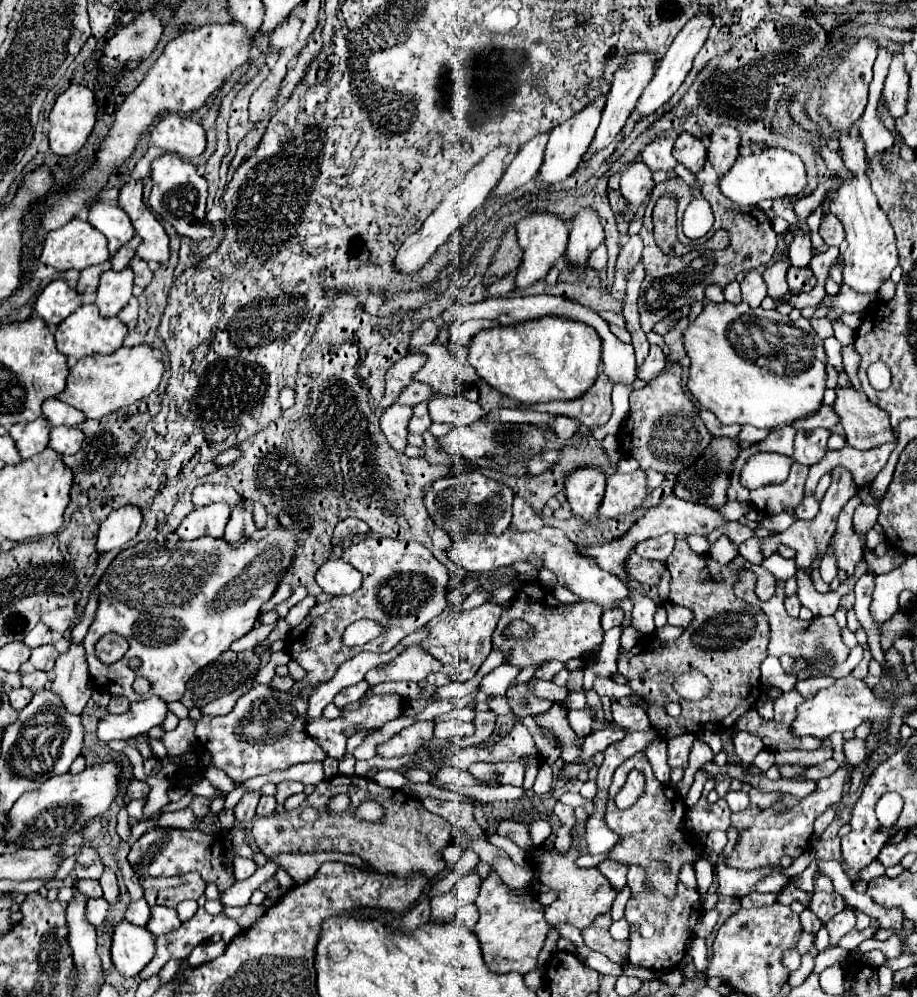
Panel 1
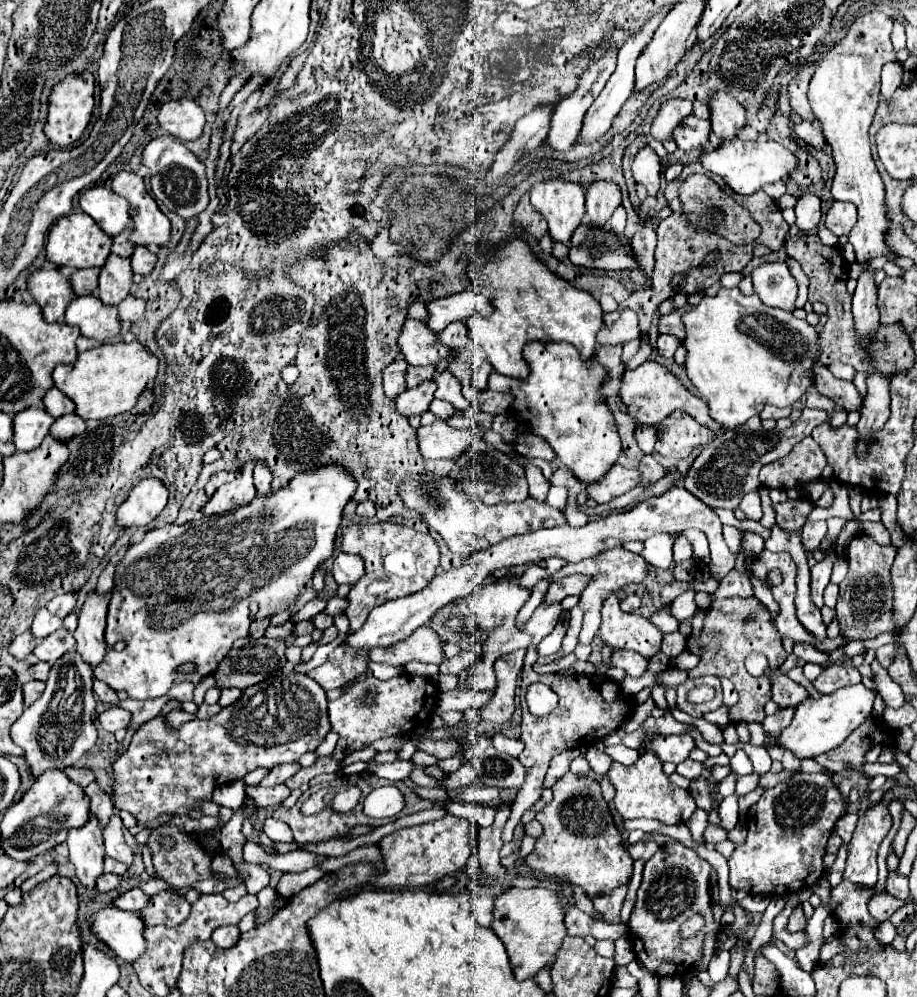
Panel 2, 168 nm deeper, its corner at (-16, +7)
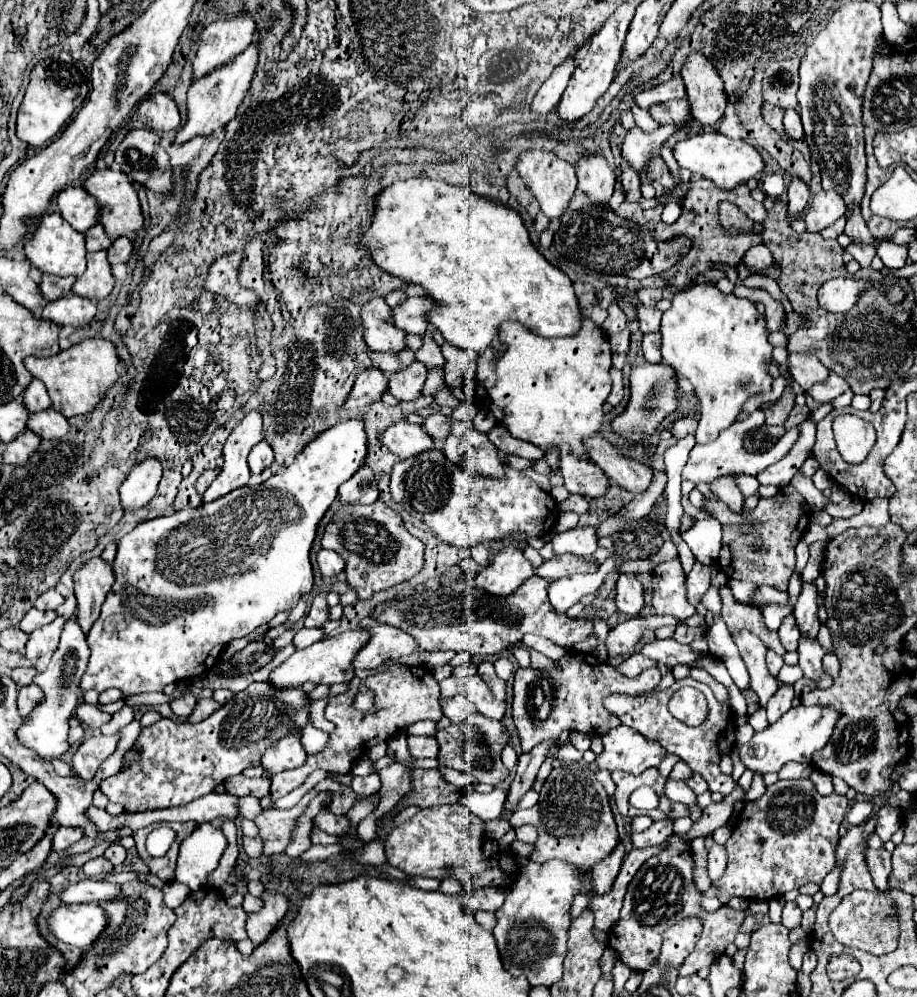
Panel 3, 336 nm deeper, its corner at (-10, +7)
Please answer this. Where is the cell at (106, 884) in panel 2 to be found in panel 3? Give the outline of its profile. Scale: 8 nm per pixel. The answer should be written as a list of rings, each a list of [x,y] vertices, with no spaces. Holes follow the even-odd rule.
[[[104,857],[92,859],[92,861],[88,861],[88,863],[82,867],[82,871],[84,871],[84,875],[86,875],[88,879],[100,879],[100,877],[108,875],[112,869],[114,869],[112,863],[106,861]]]

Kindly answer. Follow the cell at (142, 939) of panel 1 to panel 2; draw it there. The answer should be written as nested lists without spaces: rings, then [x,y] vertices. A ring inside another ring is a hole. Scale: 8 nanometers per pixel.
[[[104,907],[88,917],[88,931],[116,957],[132,963],[146,951],[144,923],[136,913]]]

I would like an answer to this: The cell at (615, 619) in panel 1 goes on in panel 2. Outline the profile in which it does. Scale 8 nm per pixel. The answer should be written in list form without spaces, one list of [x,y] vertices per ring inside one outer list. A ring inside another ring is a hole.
[[[626,595],[620,599],[620,609],[624,613],[634,613],[640,607],[640,597],[638,595]]]

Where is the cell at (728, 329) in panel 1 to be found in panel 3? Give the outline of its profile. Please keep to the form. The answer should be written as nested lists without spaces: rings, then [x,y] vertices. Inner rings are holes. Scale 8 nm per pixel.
[[[698,283],[676,293],[672,307],[662,317],[662,357],[668,365],[684,375],[694,385],[694,395],[700,401],[700,423],[696,429],[696,443],[712,443],[722,429],[728,429],[742,413],[744,403],[760,393],[772,391],[774,377],[770,375],[774,345],[768,341],[766,317],[756,311],[750,299],[740,299],[734,293],[726,295],[712,283]]]

